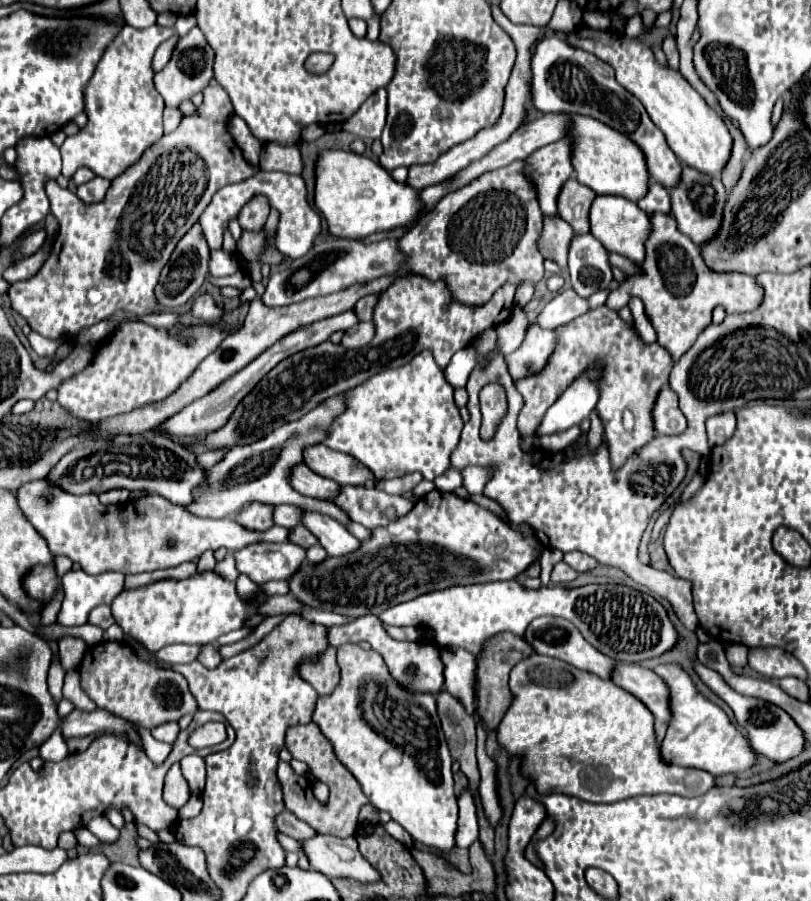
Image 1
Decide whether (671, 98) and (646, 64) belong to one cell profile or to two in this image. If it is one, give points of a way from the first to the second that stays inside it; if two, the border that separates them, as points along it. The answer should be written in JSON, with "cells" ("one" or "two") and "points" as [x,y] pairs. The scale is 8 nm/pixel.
{"cells":"one","points":[[665,78]]}

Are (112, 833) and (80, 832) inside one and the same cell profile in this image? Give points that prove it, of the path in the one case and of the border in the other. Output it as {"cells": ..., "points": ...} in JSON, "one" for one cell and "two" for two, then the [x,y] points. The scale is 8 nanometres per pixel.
{"cells":"two","points":[[87,827],[88,830],[90,830],[90,832],[94,834],[94,836],[97,836],[105,844]]}

